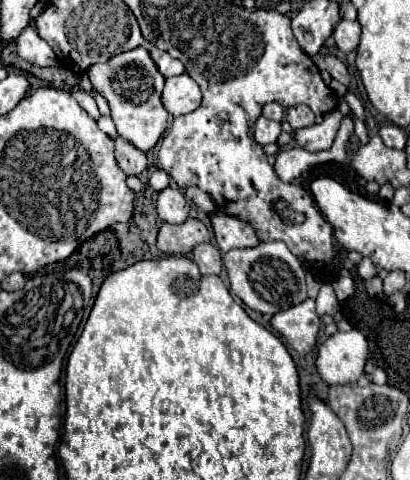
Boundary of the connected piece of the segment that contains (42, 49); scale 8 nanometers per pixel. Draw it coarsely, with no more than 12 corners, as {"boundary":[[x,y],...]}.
{"boundary":[[28,26],[16,40],[18,56],[52,66],[52,48]]}

